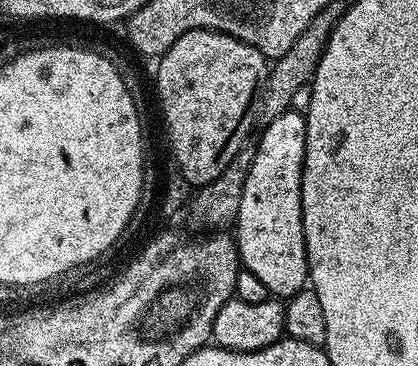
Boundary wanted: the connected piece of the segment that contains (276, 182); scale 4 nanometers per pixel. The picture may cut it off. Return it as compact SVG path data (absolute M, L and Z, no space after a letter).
M288 110L266 121L259 144L254 145L253 166L245 178L241 210L233 225L233 239L242 267L257 274L275 298L290 298L308 283L307 247L303 237L303 159L307 117Z

